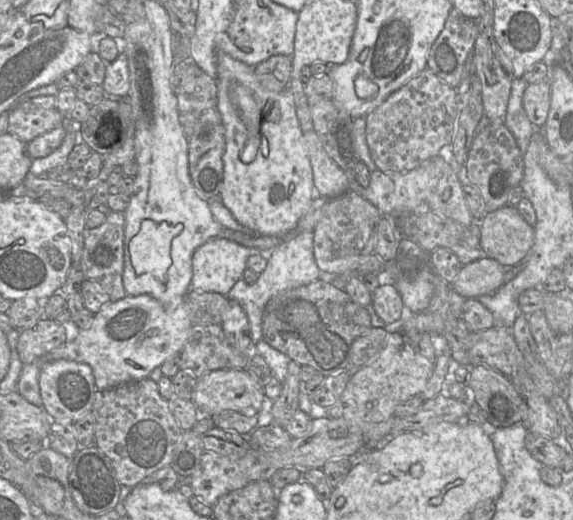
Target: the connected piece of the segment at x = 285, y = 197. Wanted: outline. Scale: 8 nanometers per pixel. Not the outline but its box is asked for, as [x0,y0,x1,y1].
[216,52,319,236]

